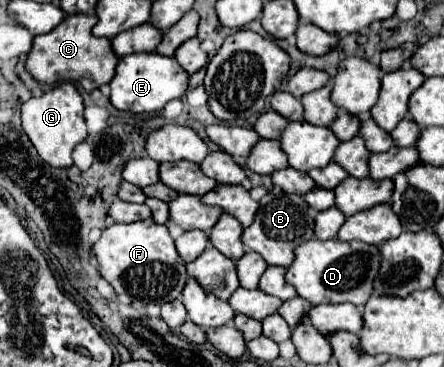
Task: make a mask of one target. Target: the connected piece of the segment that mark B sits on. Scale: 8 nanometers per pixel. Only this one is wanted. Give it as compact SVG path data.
M273 188L269 194L263 196L259 202L259 210L255 214L255 220L249 228L243 230L241 242L247 250L253 250L263 256L263 260L271 266L283 266L287 268L293 262L293 250L307 240L313 240L313 222L315 222L315 210L309 210L305 206L301 196L285 194L283 190Z

